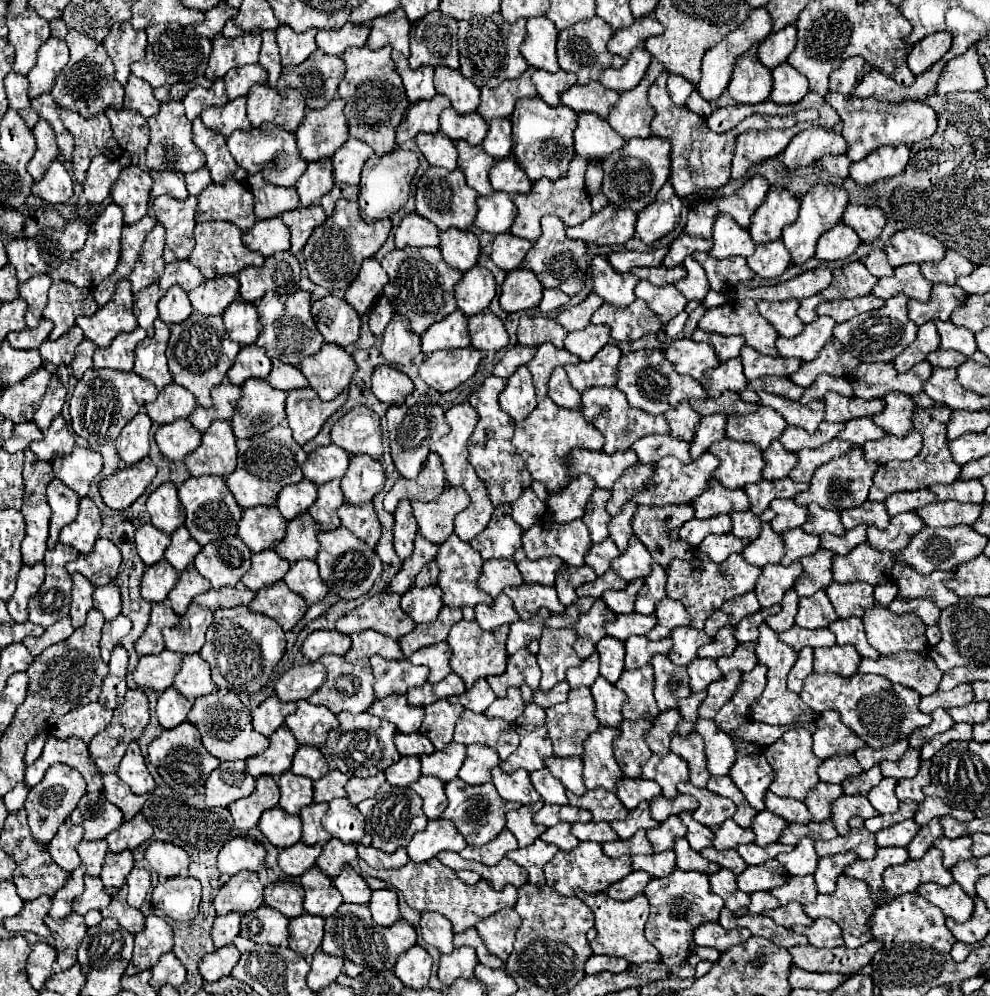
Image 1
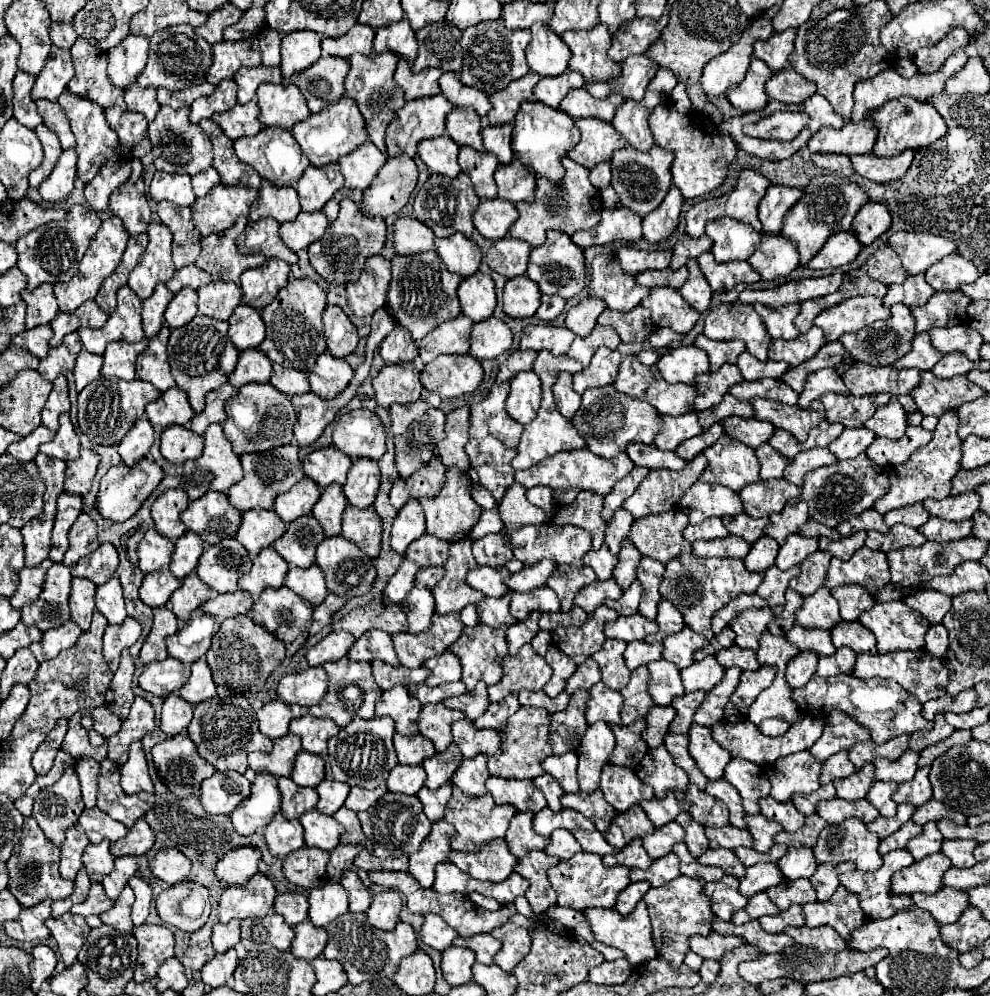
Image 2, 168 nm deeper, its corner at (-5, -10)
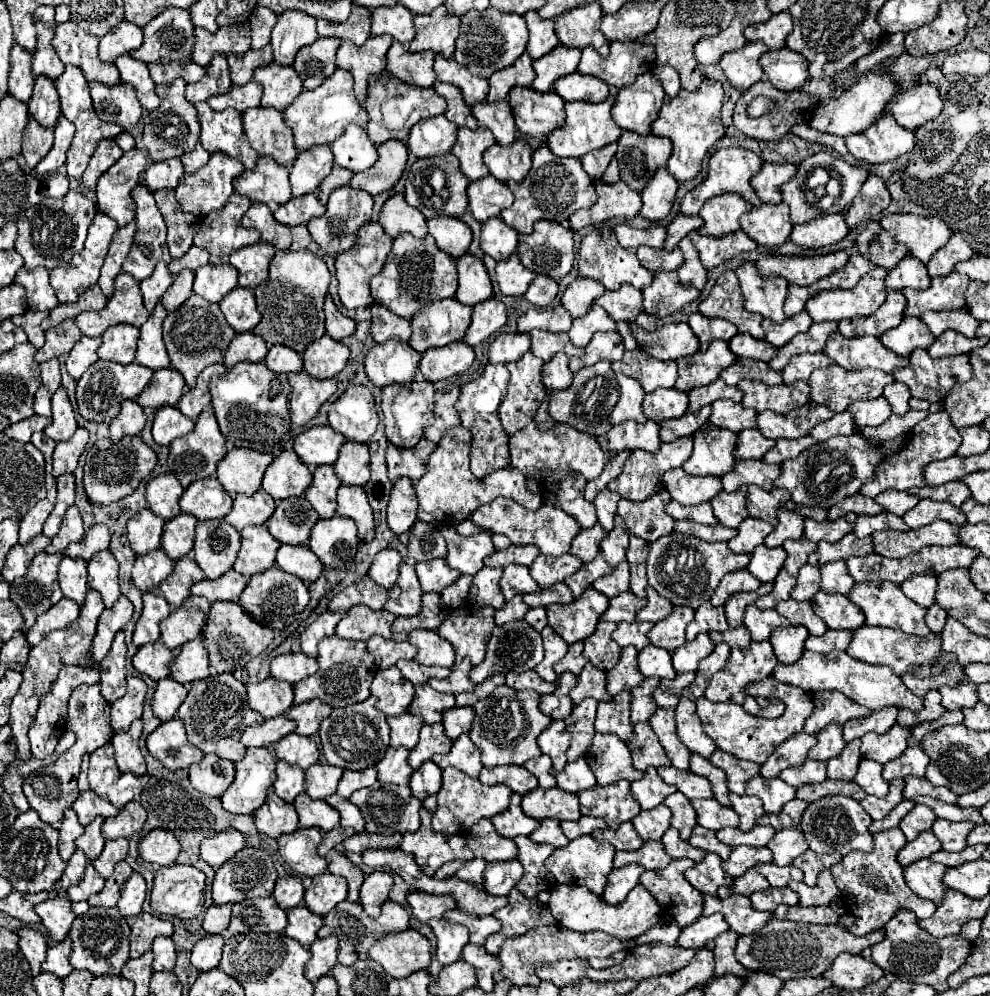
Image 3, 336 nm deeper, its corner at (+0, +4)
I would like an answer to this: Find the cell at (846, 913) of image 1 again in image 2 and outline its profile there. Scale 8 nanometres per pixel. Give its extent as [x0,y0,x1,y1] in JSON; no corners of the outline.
[802,886,866,944]

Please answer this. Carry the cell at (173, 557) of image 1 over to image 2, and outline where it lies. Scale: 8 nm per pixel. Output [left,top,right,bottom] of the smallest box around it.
[170,532,204,578]

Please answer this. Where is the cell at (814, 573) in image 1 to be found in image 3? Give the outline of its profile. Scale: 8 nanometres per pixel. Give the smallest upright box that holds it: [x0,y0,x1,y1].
[783,536,817,576]

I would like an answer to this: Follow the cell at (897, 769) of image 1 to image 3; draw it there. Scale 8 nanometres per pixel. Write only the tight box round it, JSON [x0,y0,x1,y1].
[861,724,911,764]

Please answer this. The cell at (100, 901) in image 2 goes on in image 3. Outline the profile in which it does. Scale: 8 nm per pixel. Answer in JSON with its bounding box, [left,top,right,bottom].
[67,862,105,902]

